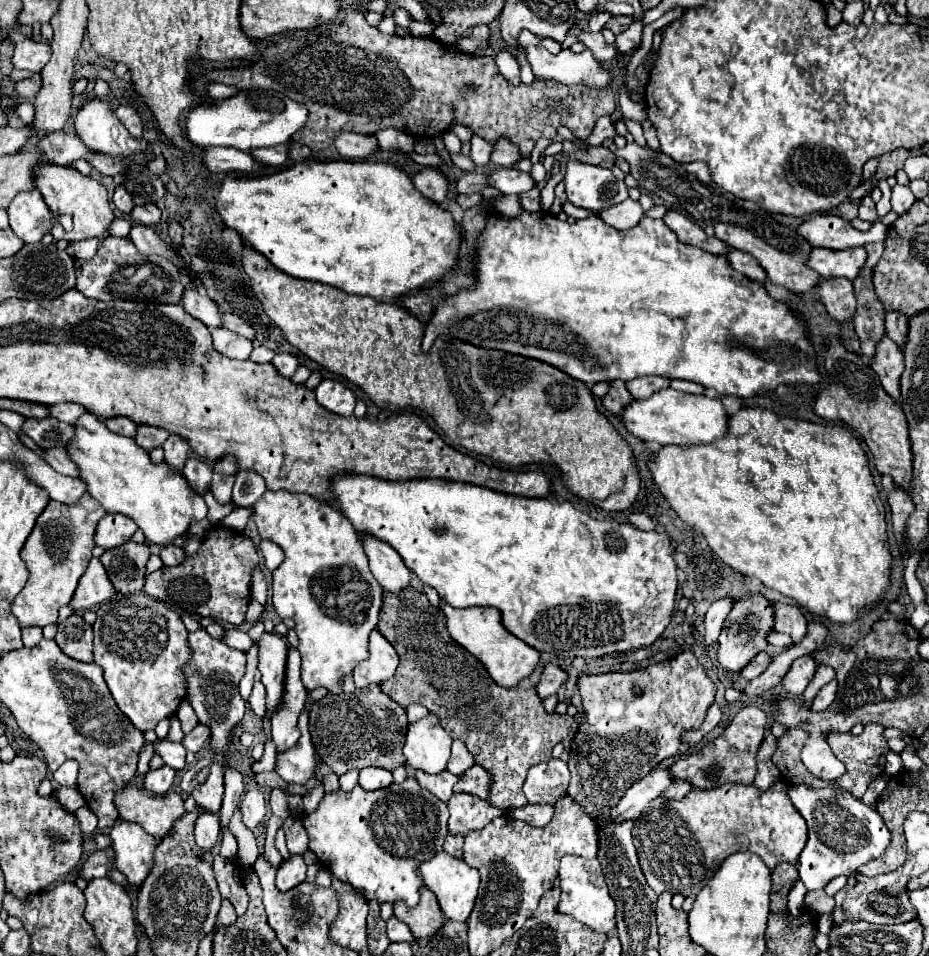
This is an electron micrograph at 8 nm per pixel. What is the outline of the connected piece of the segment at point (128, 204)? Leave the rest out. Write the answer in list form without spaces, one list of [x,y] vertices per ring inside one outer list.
[[[119,184],[119,186],[115,188],[113,204],[115,204],[115,208],[117,208],[121,214],[125,214],[125,216],[129,216],[129,212],[133,210],[133,198],[131,198],[131,194],[125,190],[123,184]]]

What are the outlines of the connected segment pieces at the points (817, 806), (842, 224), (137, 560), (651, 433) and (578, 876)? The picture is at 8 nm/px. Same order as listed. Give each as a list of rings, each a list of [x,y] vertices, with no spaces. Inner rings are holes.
[[[791,786],[789,796],[795,808],[805,816],[809,828],[809,840],[799,856],[799,880],[807,890],[825,888],[835,876],[855,876],[857,868],[863,864],[881,858],[889,848],[891,834],[877,814],[877,810],[865,806],[861,800],[853,800],[849,792],[841,790],[811,790],[801,786]]]
[[[825,214],[825,216],[815,216],[799,226],[799,234],[809,240],[813,246],[821,248],[831,248],[831,250],[847,250],[847,248],[857,248],[873,242],[883,242],[887,238],[887,226],[883,222],[875,222],[871,230],[861,232],[851,226],[841,216],[835,214]]]
[[[127,542],[119,548],[107,550],[99,560],[103,562],[115,590],[121,596],[131,596],[143,590],[149,556],[151,550],[147,544]]]
[[[673,388],[655,392],[649,400],[633,400],[629,408],[619,416],[627,430],[645,442],[677,444],[677,446],[691,446],[691,444],[709,444],[713,440],[725,438],[729,430],[729,414],[723,408],[719,398],[695,396],[687,392],[677,392]]]
[[[563,856],[561,858],[561,868],[559,868],[559,878],[561,878],[561,902],[559,910],[577,918],[585,926],[589,926],[595,932],[603,932],[607,936],[615,934],[617,930],[617,906],[613,898],[609,896],[601,864],[599,860],[587,860],[581,856]]]

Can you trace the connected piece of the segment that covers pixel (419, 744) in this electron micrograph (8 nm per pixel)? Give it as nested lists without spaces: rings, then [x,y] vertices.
[[[429,714],[427,718],[409,724],[403,754],[407,766],[427,774],[441,774],[447,770],[451,758],[451,736],[441,728],[439,720]]]

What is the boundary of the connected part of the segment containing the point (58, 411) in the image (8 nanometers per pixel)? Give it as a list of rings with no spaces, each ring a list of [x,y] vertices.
[[[55,404],[49,408],[51,410],[51,416],[57,418],[57,420],[63,420],[63,422],[69,422],[73,424],[75,420],[79,420],[83,414],[87,414],[87,410],[81,406],[81,404]]]

